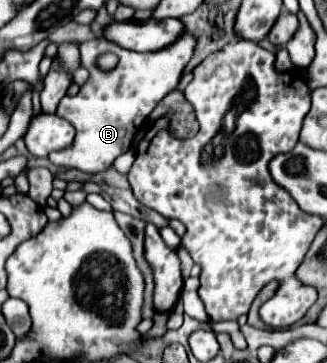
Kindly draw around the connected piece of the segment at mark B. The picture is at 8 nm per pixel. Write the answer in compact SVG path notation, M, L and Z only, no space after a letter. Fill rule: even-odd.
M189 33L167 49L155 53L135 53L105 39L81 43L81 63L89 71L89 79L75 97L63 97L57 107L57 115L69 121L77 129L77 135L69 149L51 153L49 161L57 167L85 173L107 171L113 161L131 147L133 135L141 129L155 105L177 87L181 71L191 59L193 49L195 39ZM103 53L115 53L119 57L119 63L111 71L103 71L97 65L99 55Z

